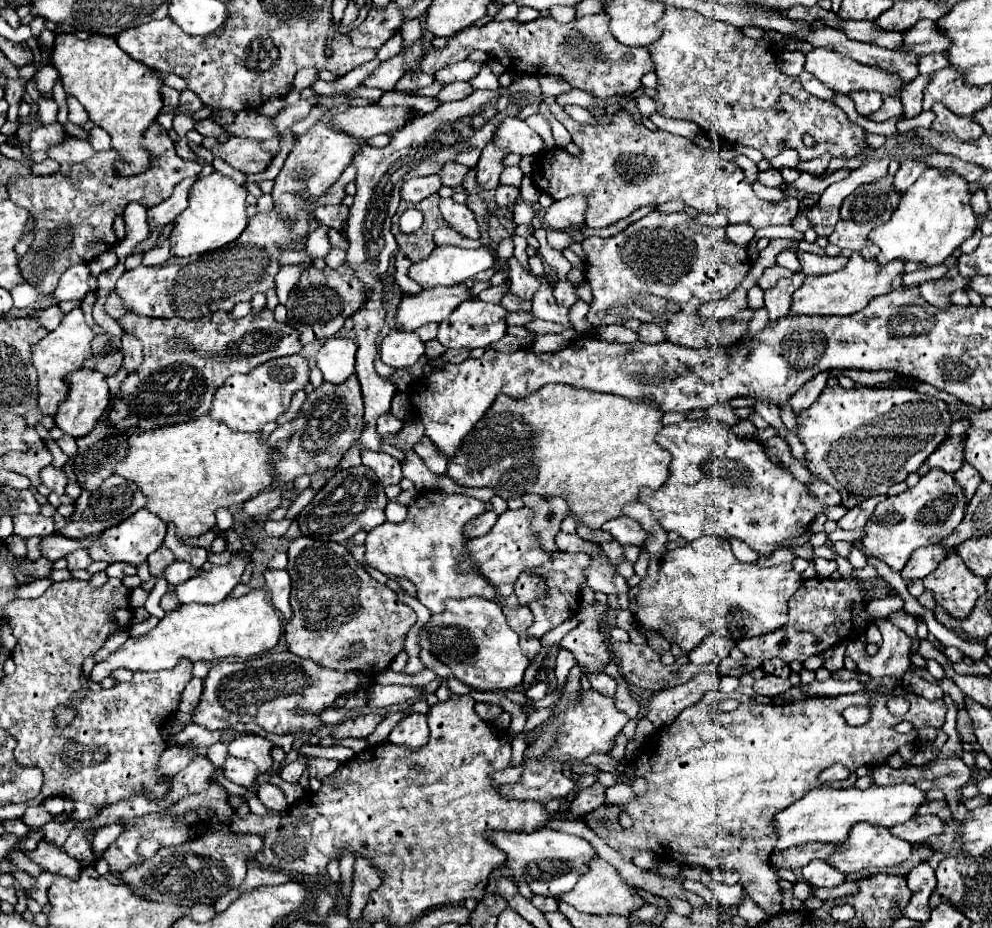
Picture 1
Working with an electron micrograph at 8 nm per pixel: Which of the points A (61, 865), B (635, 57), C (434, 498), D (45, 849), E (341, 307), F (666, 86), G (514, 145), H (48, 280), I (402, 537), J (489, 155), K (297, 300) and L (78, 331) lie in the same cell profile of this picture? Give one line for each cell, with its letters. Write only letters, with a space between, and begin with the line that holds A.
A D
B
C I
E K
F
G
H
J
L

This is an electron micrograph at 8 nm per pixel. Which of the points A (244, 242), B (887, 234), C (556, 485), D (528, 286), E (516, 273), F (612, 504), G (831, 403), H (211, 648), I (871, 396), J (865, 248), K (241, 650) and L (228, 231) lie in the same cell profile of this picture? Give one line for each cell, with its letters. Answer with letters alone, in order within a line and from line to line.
A
B
C F
D E
G I
H K
J
L

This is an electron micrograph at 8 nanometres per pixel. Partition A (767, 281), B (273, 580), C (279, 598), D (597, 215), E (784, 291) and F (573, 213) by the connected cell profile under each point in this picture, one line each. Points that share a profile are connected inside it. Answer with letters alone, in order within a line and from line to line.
A
B C
D
E
F

